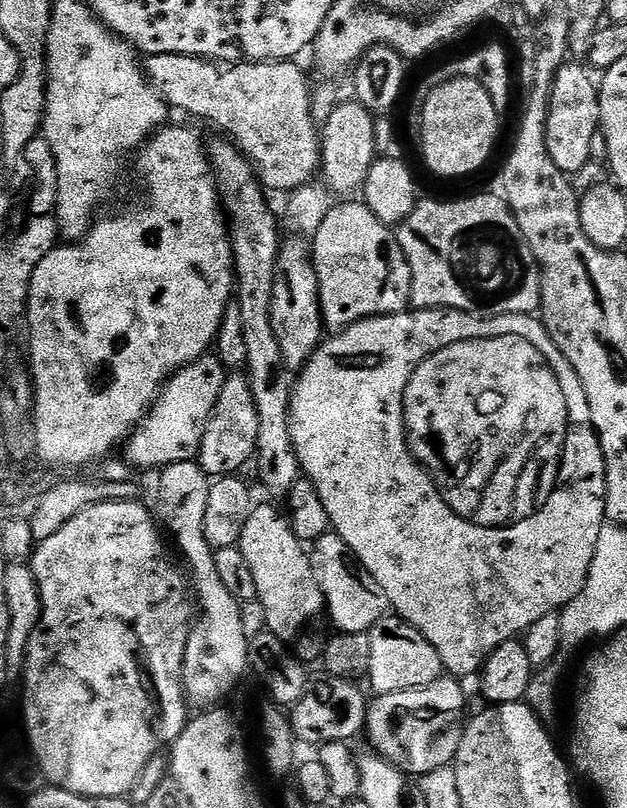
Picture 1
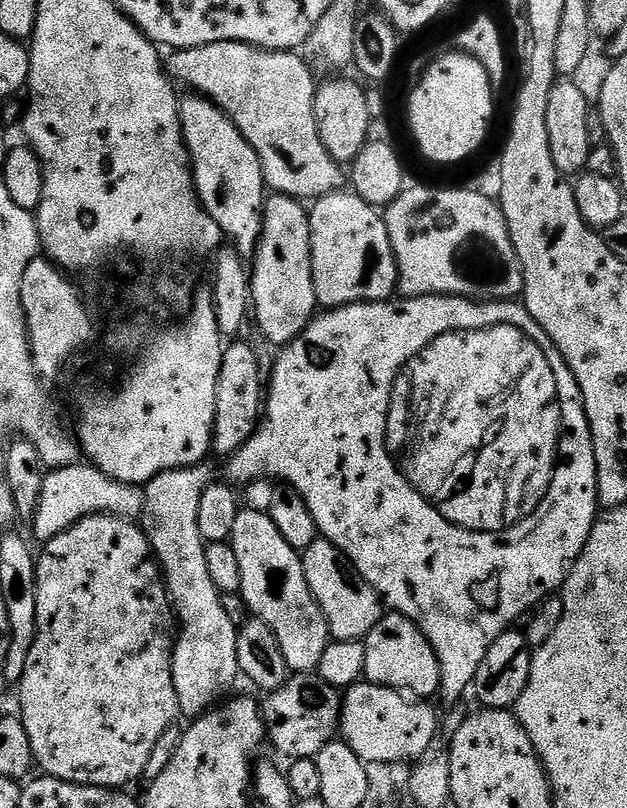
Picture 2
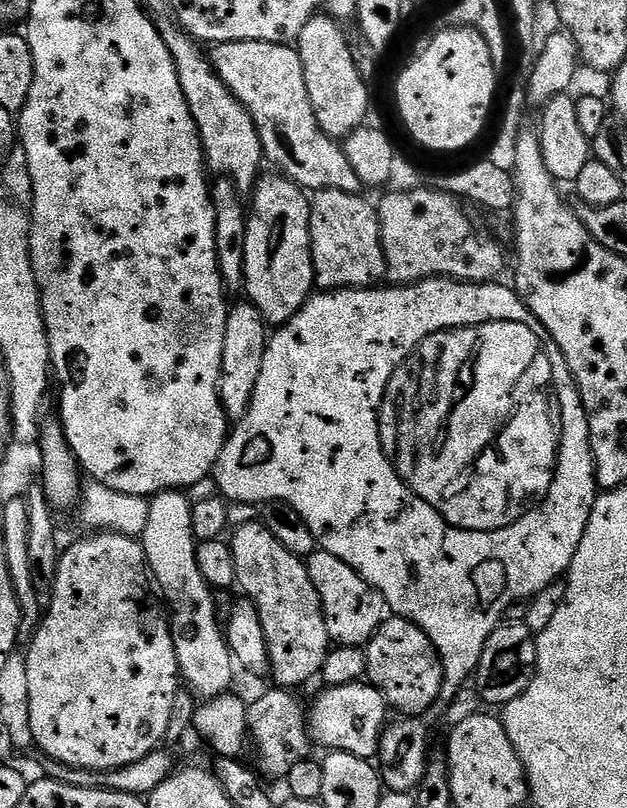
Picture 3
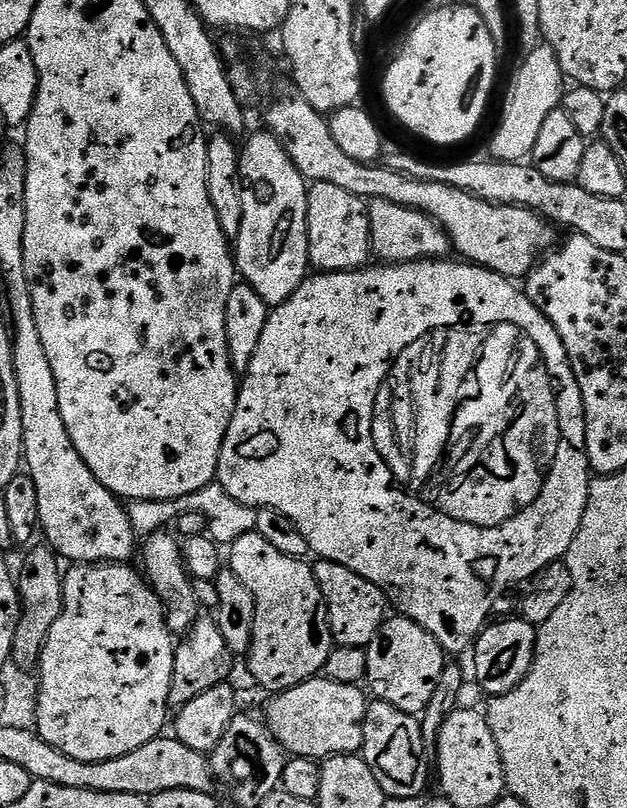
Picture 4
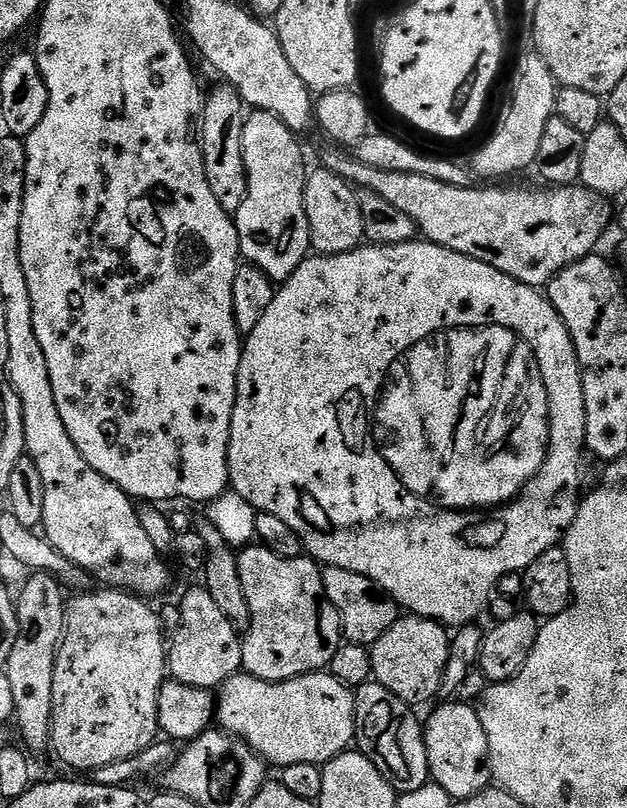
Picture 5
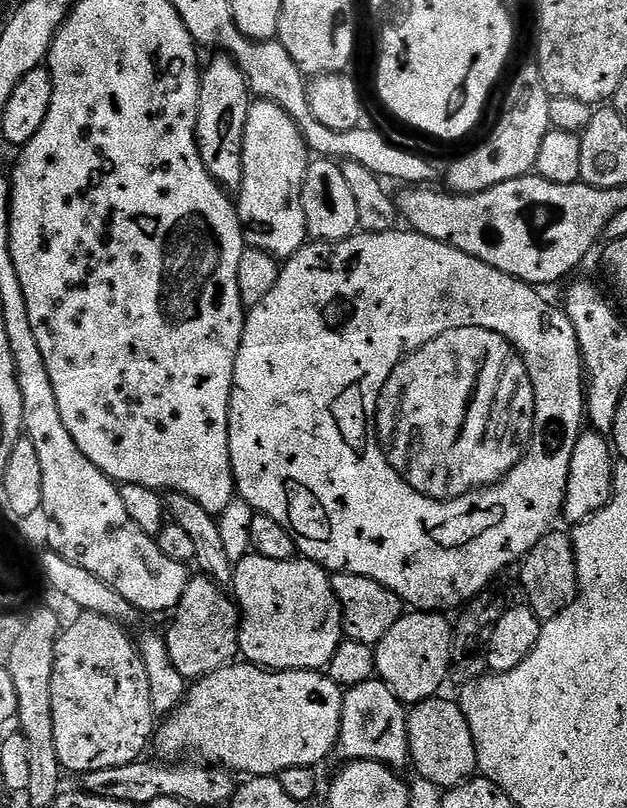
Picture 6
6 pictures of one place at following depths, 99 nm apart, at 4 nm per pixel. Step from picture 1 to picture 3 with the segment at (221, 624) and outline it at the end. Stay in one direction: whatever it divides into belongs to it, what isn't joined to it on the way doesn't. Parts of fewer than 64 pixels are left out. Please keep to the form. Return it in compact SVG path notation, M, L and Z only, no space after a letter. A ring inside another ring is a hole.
M183 491L160 492L150 500L148 525L140 541L147 556L149 573L167 602L181 679L195 697L205 700L225 695L231 689L229 686L236 668L227 637L221 625L218 626L220 616L213 601L213 589L198 569L198 541L193 534L192 505Z

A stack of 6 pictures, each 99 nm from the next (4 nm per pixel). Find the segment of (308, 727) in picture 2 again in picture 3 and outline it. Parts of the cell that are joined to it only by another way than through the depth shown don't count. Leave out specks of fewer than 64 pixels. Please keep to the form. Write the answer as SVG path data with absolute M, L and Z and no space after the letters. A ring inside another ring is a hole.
M272 686L269 692L264 692L256 701L248 704L248 735L251 743L256 743L256 752L260 755L259 771L265 777L283 781L298 762L309 759L314 741L308 730L308 712L306 704L296 697L295 691L279 686Z

